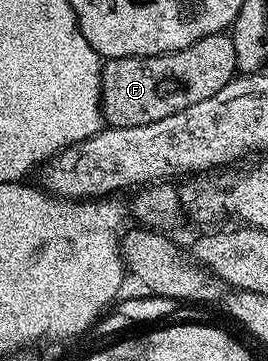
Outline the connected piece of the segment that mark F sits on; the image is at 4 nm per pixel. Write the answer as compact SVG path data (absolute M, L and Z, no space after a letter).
M228 32L206 36L192 46L169 54L149 58L110 58L100 68L100 110L104 113L104 121L108 126L138 128L154 124L154 120L166 120L166 116L174 116L174 112L182 112L182 108L214 96L214 92L226 88L226 84L237 77L237 74L234 44L232 35Z

